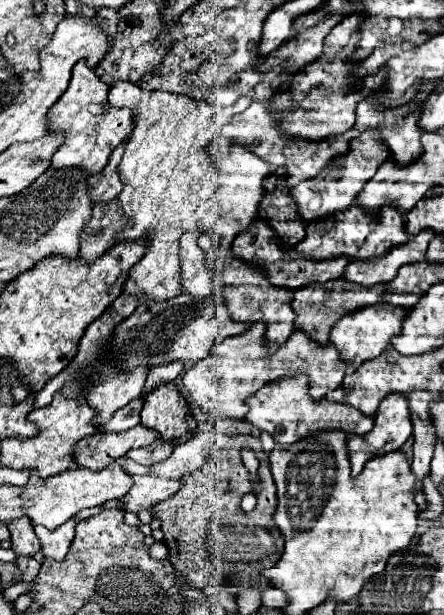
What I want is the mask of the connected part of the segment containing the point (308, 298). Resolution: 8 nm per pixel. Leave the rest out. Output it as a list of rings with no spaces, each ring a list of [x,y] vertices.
[[[313,284],[309,288],[299,288],[297,292],[293,292],[293,302],[291,302],[291,308],[297,314],[293,326],[295,326],[295,330],[305,332],[311,340],[315,340],[319,344],[327,344],[329,332],[341,316],[345,316],[347,312],[355,312],[359,308],[371,306],[371,304],[379,304],[383,294],[385,294],[383,284],[377,284],[375,288],[363,288],[363,290],[351,290],[351,292],[337,292],[337,290],[329,292],[319,284]]]

